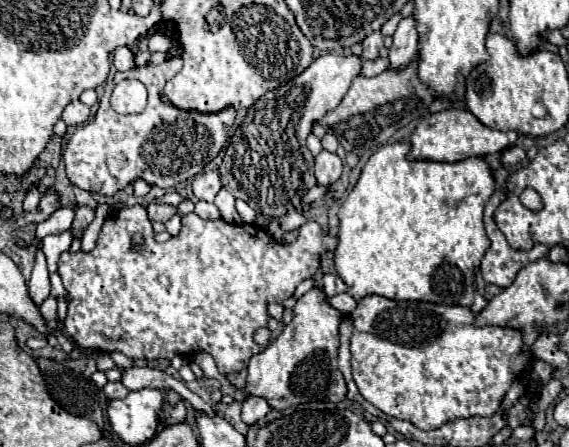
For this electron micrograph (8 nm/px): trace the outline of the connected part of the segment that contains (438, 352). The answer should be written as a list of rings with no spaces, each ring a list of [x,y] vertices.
[[[367,296],[351,312],[351,318],[351,364],[359,392],[387,416],[407,420],[419,430],[435,430],[457,418],[489,418],[499,410],[513,380],[517,380],[529,366],[531,352],[523,344],[521,330],[475,326],[477,314],[467,306],[397,302],[383,296]]]

